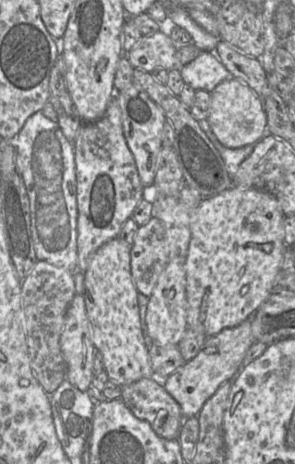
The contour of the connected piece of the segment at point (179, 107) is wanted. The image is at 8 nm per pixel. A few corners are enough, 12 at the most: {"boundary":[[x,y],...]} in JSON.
{"boundary":[[151,73],[133,84],[174,129],[173,149],[185,184],[202,199],[233,185],[199,122]]}

